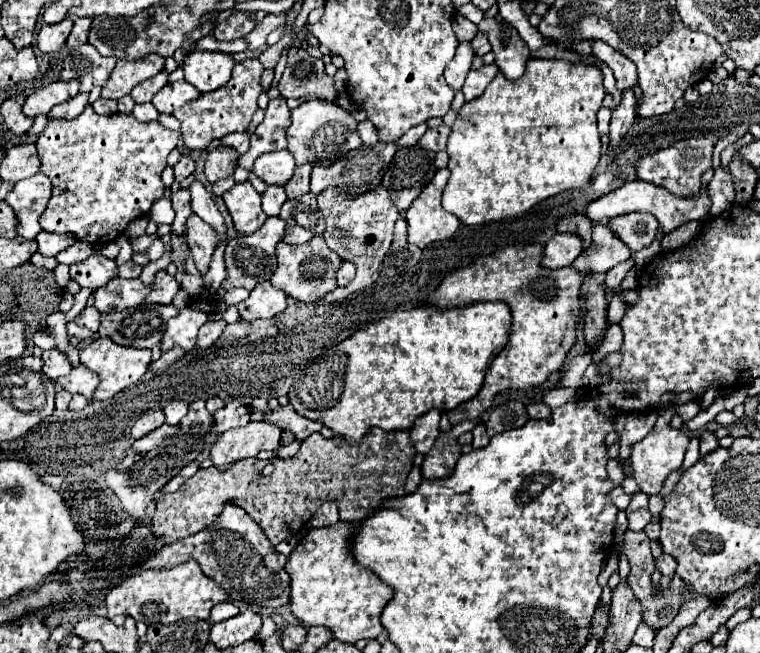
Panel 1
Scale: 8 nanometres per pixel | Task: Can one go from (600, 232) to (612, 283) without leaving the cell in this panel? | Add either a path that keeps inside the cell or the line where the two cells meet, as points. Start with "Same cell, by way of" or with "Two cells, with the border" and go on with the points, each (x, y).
Two cells, with the border (603, 275), (608, 270), (614, 268), (614, 266), (632, 257)

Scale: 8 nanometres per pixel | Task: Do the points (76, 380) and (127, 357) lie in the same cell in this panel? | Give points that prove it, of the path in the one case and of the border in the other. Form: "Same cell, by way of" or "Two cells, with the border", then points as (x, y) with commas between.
Two cells, with the border (80, 363), (93, 370), (93, 373), (96, 373), (97, 377), (99, 377), (99, 384), (95, 393), (93, 393), (93, 400)

